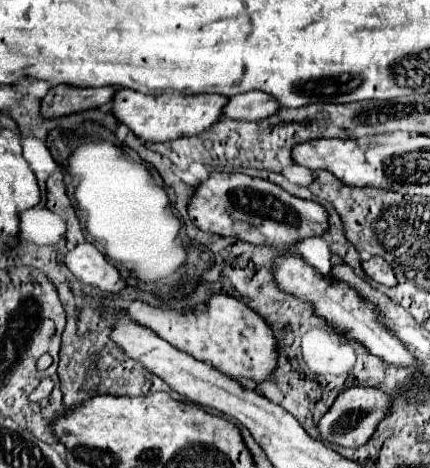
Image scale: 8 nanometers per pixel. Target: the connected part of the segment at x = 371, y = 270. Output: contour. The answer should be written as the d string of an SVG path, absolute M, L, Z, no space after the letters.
M371 257L369 261L361 263L361 267L363 267L363 271L365 271L365 275L369 279L373 279L373 281L377 281L381 285L385 285L385 287L395 287L397 285L393 269L385 263L383 257Z

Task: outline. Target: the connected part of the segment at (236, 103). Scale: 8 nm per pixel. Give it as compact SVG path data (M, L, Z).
M249 91L241 95L229 97L223 107L223 117L241 119L241 121L259 121L277 111L277 103L269 99L269 95L261 95L261 91Z

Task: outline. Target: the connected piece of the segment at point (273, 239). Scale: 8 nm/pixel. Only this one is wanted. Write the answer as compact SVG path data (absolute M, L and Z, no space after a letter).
M213 171L207 181L195 185L187 203L191 221L201 231L223 237L239 237L249 243L275 245L285 249L303 237L319 237L327 231L327 211L315 203L293 197L279 185L243 173Z

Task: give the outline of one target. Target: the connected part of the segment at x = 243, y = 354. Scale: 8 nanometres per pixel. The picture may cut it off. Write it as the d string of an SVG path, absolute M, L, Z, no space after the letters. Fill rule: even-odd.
M213 295L203 313L177 313L169 309L157 309L141 301L129 303L125 307L125 313L129 315L129 319L155 331L161 339L165 339L179 351L189 353L199 361L211 363L215 369L227 373L229 377L245 377L259 383L261 379L269 377L269 373L273 373L277 365L277 345L273 333L269 331L269 325L261 319L261 315L251 311L235 297Z

